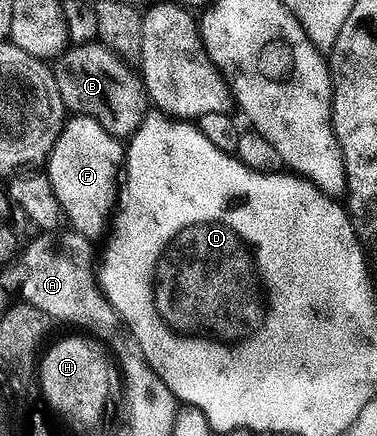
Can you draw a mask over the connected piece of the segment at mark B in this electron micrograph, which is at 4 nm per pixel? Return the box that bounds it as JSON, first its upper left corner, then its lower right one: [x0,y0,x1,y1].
[53,41,148,137]

